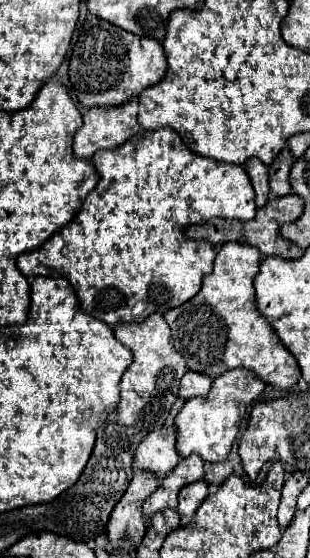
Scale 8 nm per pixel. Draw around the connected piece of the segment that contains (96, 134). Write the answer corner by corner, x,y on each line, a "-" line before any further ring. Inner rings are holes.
138,97
114,109
90,109
84,113
84,125
74,137
74,153
80,159
92,159
100,149
114,149
140,131

